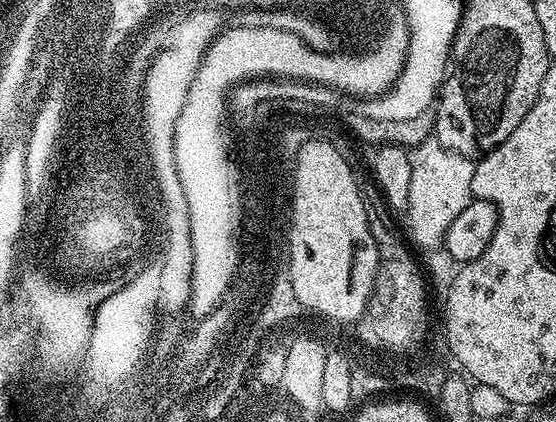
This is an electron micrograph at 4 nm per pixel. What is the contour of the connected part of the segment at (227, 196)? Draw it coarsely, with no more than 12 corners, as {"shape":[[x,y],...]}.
{"shape":[[404,19],[377,55],[326,59],[275,31],[217,35],[174,129],[201,318],[237,263],[225,83],[254,77],[382,95]]}

